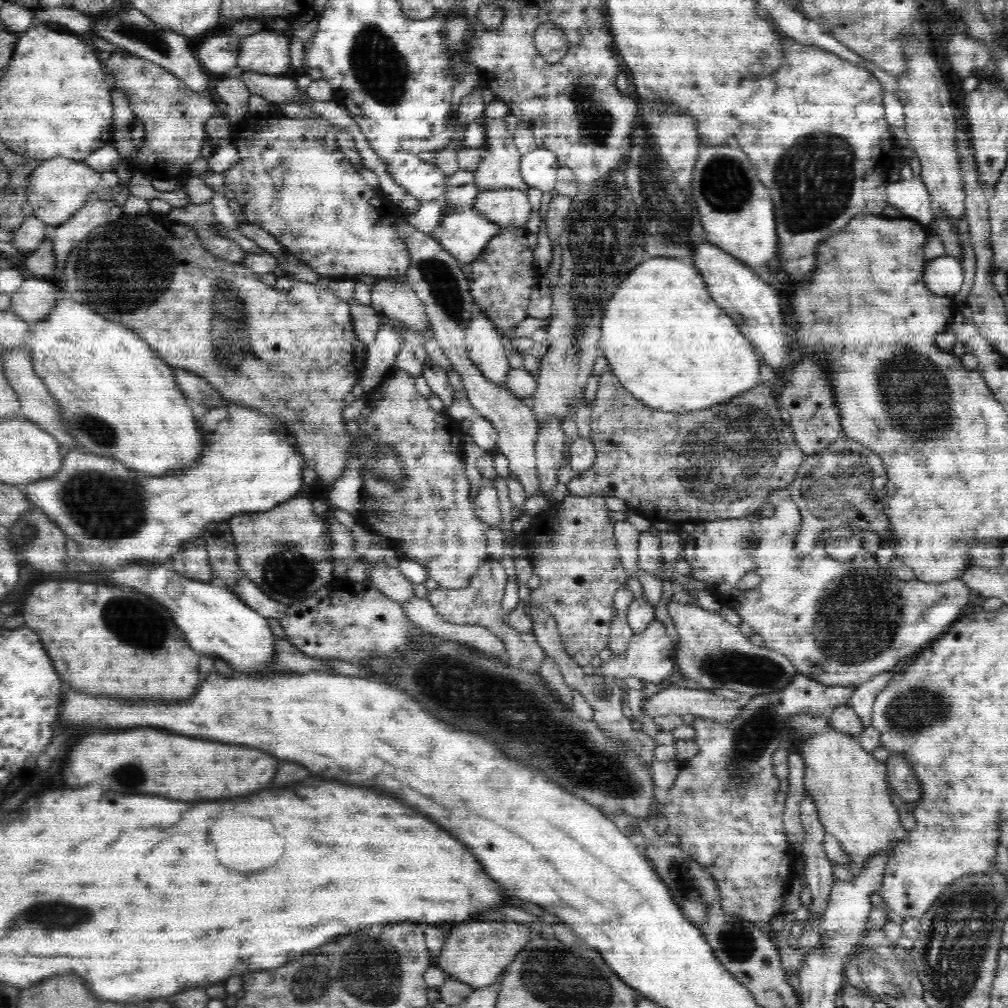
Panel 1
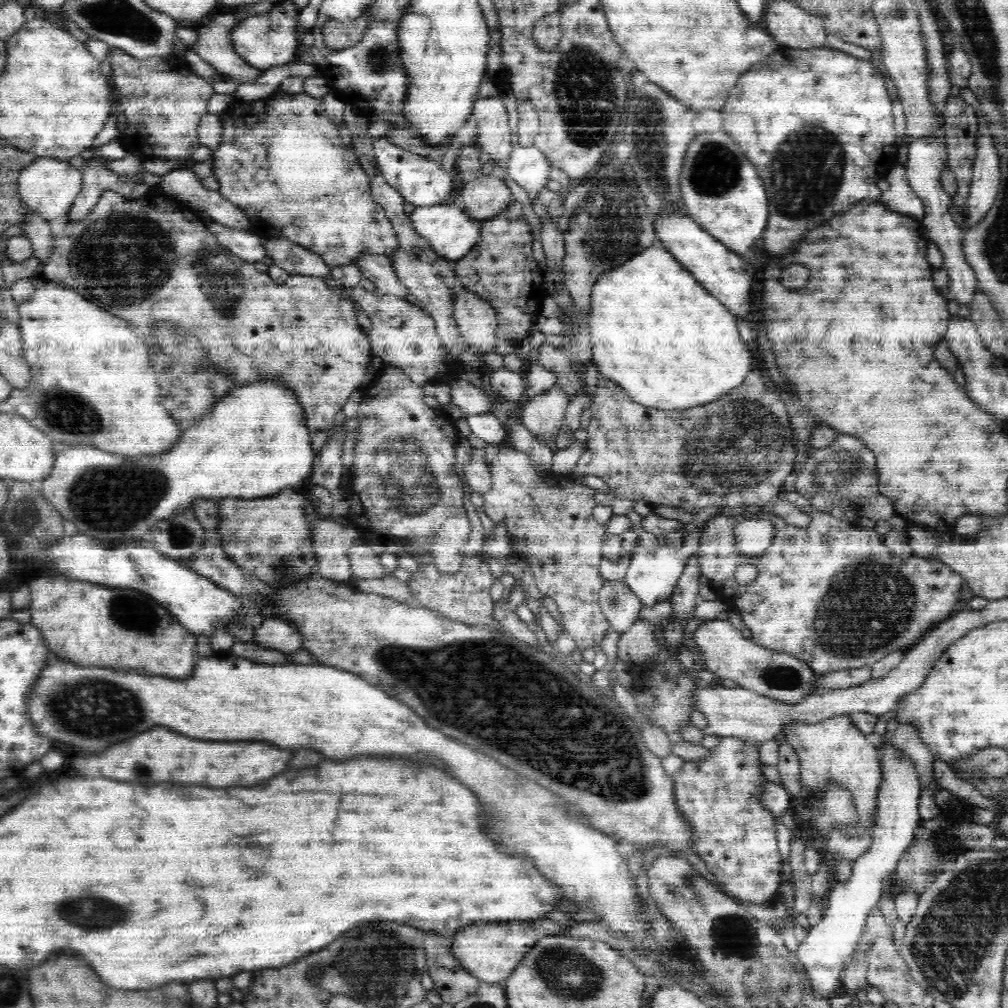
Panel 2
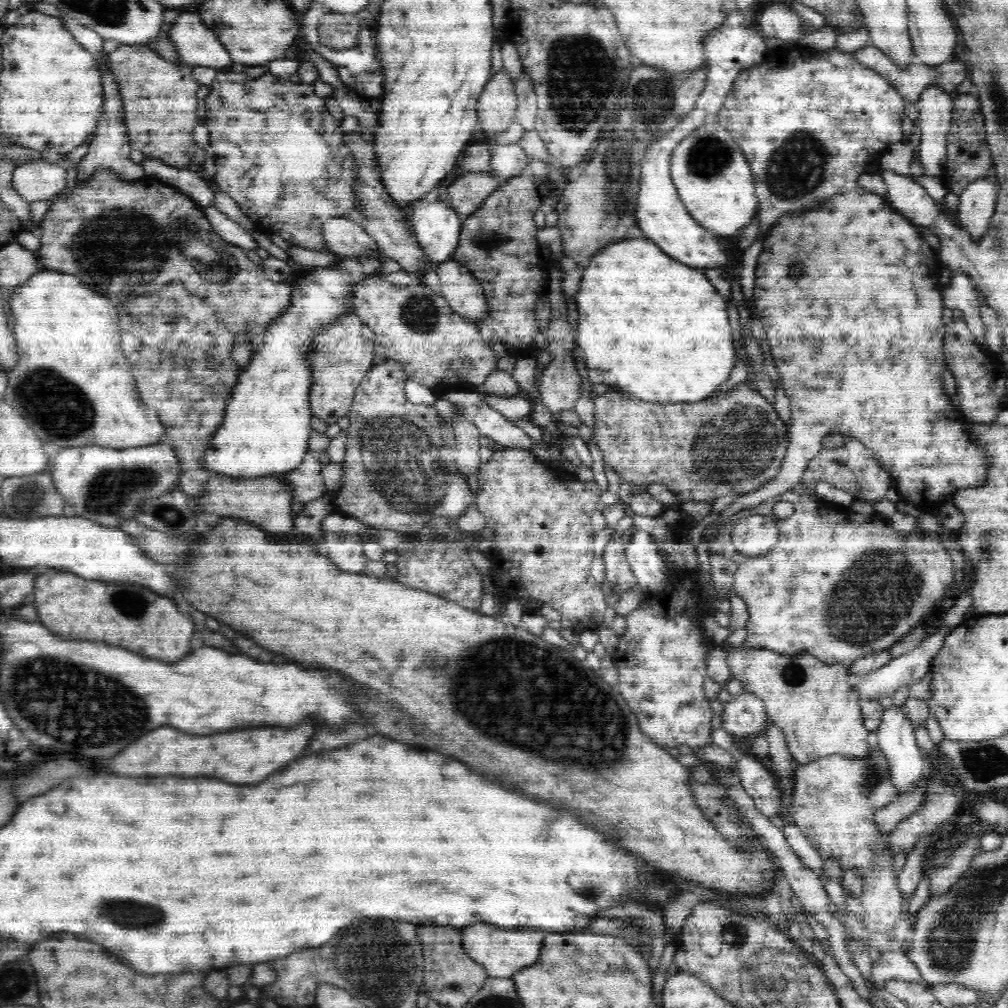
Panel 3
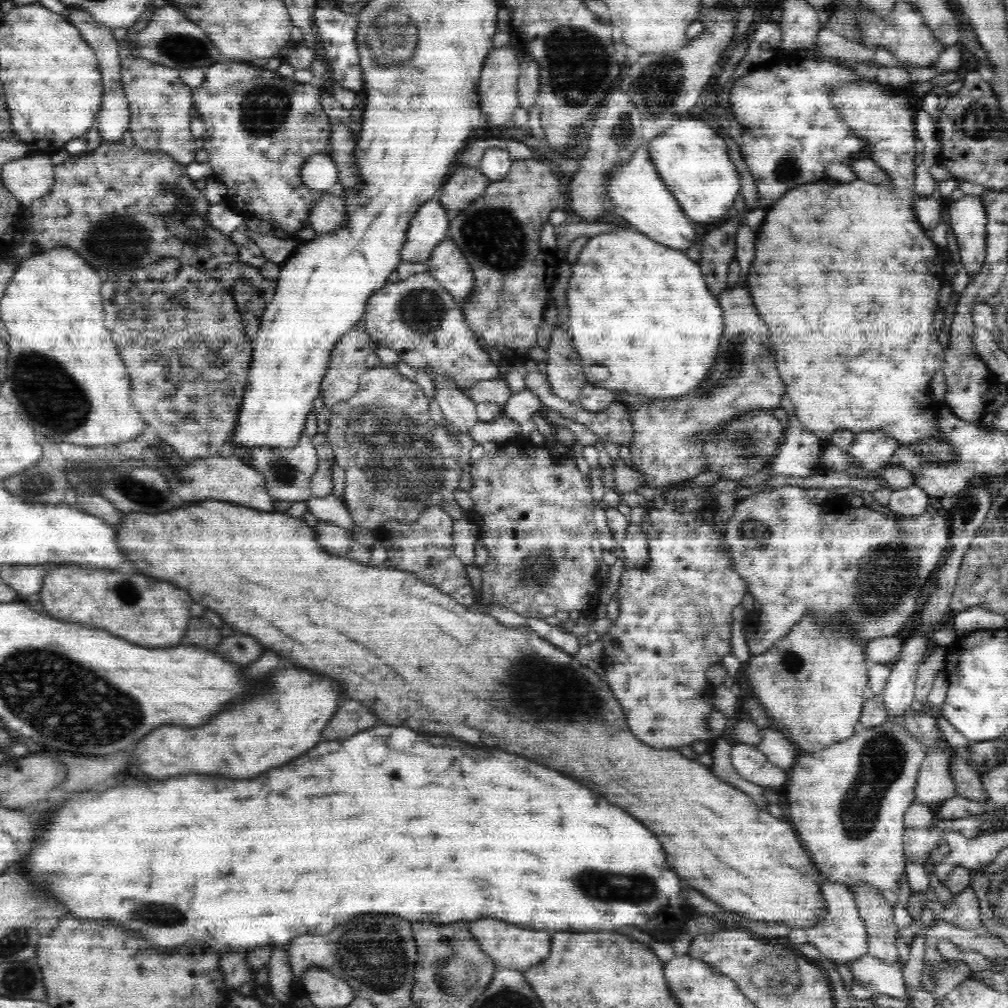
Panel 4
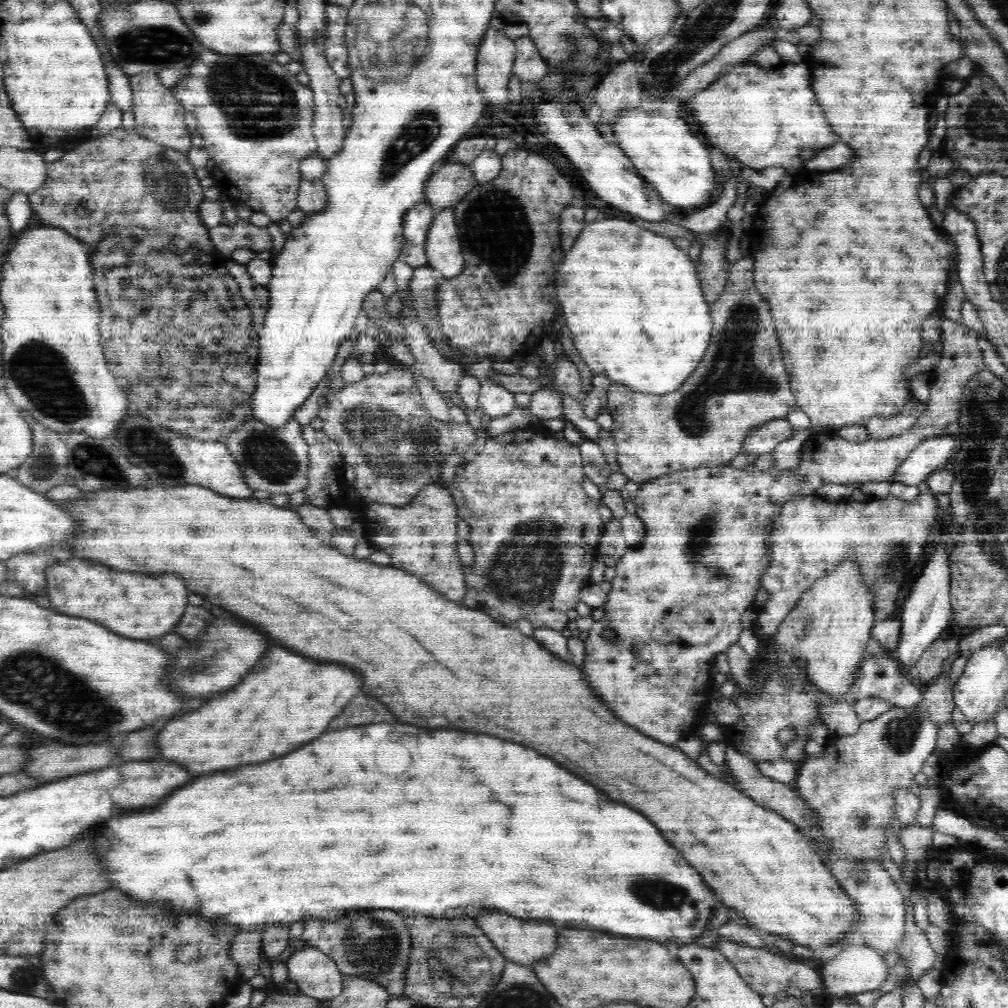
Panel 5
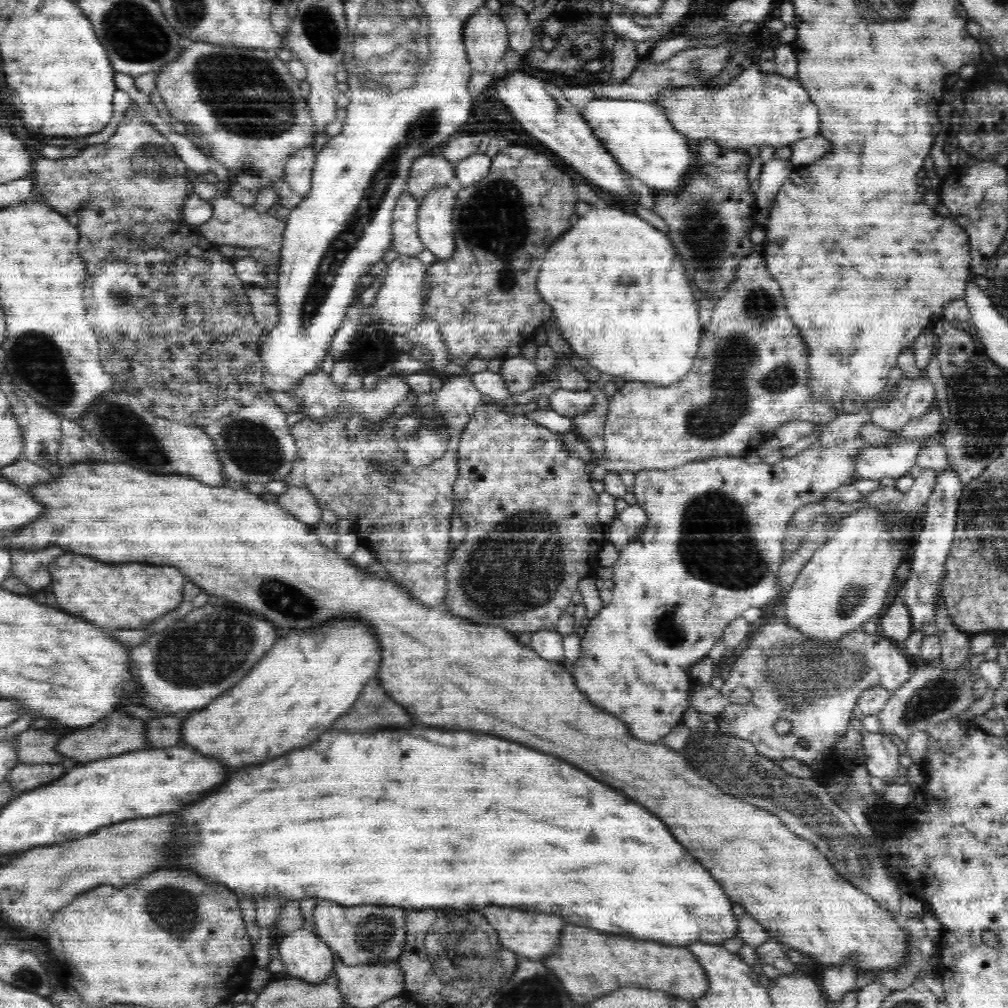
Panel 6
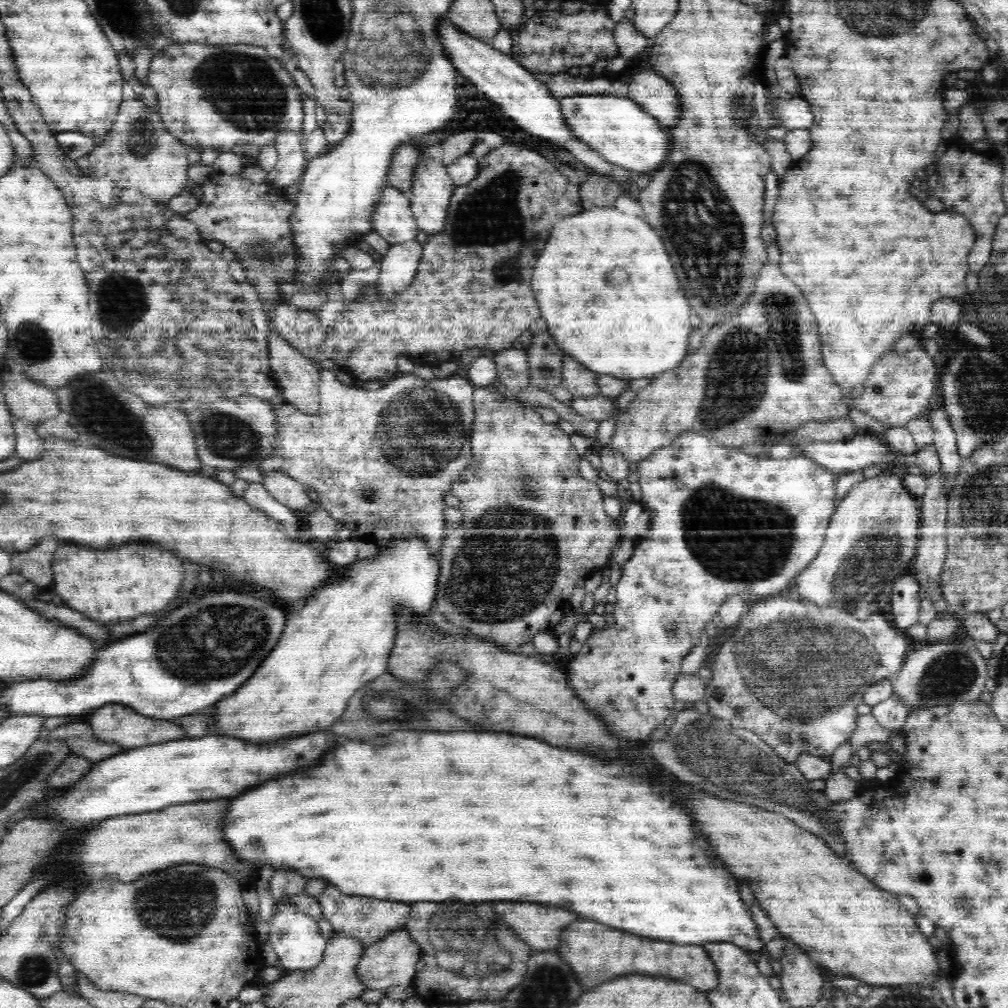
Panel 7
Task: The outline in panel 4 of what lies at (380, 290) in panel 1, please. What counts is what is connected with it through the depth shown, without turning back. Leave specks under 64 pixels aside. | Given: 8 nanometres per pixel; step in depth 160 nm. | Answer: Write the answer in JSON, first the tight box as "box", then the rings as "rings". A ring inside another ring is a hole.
{"box":[310,190,346,234],"rings":[[[337,190],[322,191],[310,210],[310,225],[317,234],[338,232],[346,218],[346,203]]]}

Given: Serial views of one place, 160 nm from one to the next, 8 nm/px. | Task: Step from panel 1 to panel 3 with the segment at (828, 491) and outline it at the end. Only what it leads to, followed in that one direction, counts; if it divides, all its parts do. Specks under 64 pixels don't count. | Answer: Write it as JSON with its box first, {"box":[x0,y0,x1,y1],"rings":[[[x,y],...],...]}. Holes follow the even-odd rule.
{"box":[801,437,892,505],"rings":[[[845,437],[844,442],[836,448],[820,448],[818,454],[808,463],[802,474],[801,483],[814,490],[818,482],[831,484],[834,488],[849,492],[854,500],[870,502],[874,505],[886,497],[886,491],[892,486],[886,467],[882,468],[872,449],[862,444],[857,438]]]}

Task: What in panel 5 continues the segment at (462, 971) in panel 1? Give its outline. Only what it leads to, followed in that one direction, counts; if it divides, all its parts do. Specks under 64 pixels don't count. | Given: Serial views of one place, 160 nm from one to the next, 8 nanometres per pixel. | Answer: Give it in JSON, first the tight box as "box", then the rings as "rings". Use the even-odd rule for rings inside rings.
{"box":[476,914,558,964],"rings":[[[482,914],[476,918],[476,924],[486,933],[499,952],[507,962],[516,964],[534,964],[540,958],[550,956],[556,950],[556,936],[558,932],[554,930],[552,924],[540,924],[540,922],[530,922],[530,920],[520,920],[514,916],[506,914]]]}

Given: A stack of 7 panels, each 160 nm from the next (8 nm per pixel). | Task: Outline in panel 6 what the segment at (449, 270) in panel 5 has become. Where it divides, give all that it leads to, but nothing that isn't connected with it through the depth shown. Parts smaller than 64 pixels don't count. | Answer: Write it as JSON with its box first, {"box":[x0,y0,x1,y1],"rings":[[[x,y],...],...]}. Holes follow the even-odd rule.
{"box":[416,185,457,259],"rings":[[[453,185],[430,187],[417,208],[416,226],[420,240],[437,259],[451,257],[455,245],[452,214],[456,191],[457,187]]]}

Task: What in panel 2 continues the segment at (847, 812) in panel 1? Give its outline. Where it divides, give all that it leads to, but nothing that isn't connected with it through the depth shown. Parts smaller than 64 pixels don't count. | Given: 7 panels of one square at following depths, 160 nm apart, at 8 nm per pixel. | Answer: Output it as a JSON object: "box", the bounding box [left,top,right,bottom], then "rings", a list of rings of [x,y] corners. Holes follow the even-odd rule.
{"box":[782,713,883,836],"rings":[[[847,713],[816,722],[790,721],[785,724],[782,737],[798,755],[803,787],[816,789],[826,782],[826,778],[835,778],[836,782],[841,782],[852,792],[860,820],[854,828],[848,828],[842,833],[858,836],[868,830],[874,822],[874,814],[877,814],[878,791],[883,780],[876,741],[856,728]]]}

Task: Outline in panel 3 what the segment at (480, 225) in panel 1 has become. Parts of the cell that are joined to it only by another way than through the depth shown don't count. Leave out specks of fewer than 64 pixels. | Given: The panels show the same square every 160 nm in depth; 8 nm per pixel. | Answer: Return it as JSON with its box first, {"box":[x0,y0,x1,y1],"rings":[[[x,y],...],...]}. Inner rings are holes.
{"box":[409,201,463,265],"rings":[[[420,201],[409,213],[413,238],[424,258],[433,265],[453,257],[458,242],[463,216],[448,201]]]}

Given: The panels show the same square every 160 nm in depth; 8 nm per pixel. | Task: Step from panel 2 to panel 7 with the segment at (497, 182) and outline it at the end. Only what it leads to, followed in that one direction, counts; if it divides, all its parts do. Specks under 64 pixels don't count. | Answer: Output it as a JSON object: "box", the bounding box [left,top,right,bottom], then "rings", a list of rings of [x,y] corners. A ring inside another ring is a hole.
{"box":[385,144,418,192],"rings":[[[400,144],[390,158],[390,166],[385,172],[388,185],[409,192],[412,186],[413,168],[416,168],[418,153],[412,145]]]}

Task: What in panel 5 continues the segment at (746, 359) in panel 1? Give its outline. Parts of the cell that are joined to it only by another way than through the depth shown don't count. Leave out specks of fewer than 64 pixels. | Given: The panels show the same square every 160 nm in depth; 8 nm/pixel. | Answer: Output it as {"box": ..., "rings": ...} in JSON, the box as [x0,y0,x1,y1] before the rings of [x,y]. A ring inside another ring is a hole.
{"box":[556,218,712,395],"rings":[[[610,218],[610,220],[604,220],[604,222],[592,222],[592,224],[584,226],[584,230],[578,236],[572,252],[564,258],[564,264],[560,266],[558,280],[562,280],[562,282],[556,282],[556,294],[558,294],[560,306],[564,310],[566,327],[572,333],[572,340],[576,345],[576,350],[578,350],[582,362],[594,375],[600,376],[600,374],[604,374],[613,383],[628,385],[630,388],[640,392],[657,395],[674,392],[674,390],[680,388],[680,385],[684,384],[688,376],[692,376],[692,372],[700,364],[712,338],[712,319],[709,318],[711,304],[704,298],[700,280],[696,276],[696,268],[694,268],[696,265],[695,256],[690,252],[686,252],[686,254],[682,252],[682,249],[676,248],[668,240],[668,237],[642,230],[636,224],[632,224],[628,220],[622,220],[622,218]]]}

